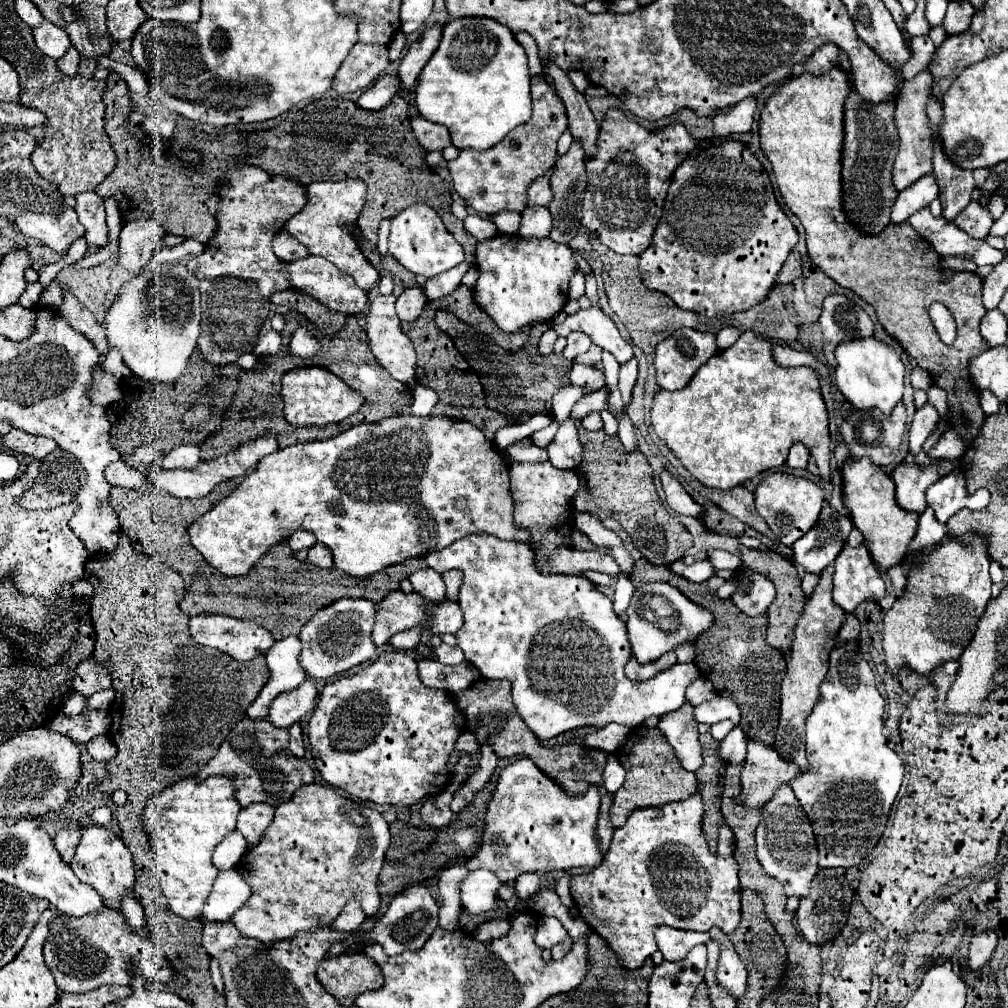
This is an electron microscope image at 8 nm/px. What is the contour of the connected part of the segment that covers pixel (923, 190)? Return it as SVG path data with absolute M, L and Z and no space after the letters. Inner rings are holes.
M924 176L920 178L916 184L912 184L910 188L902 190L898 194L898 200L892 208L890 220L894 224L902 224L906 222L916 210L928 206L934 198L938 198L938 184L934 176Z

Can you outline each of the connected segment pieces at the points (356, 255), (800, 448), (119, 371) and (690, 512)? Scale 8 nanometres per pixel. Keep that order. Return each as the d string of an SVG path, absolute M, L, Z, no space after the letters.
M350 178L340 182L314 182L308 186L308 194L310 202L304 206L302 212L298 212L286 222L286 230L298 242L302 242L310 250L310 254L330 260L338 270L350 274L364 292L370 292L378 284L380 272L366 260L366 256L358 248L358 242L344 228L344 224L356 222L360 208L364 206L366 200L366 184L362 180Z
M796 442L796 444L790 448L790 454L788 454L786 464L788 464L790 468L806 470L806 466L808 466L808 458L810 458L808 448L806 448L802 442Z
M114 347L110 348L110 352L106 354L106 358L104 358L102 366L104 366L104 370L108 370L108 372L116 374L116 378L118 378L118 380L120 380L120 378L124 378L124 376L128 374L128 368L123 362L122 355L118 349Z
M662 470L660 482L662 482L662 490L664 490L664 494L666 494L668 506L670 506L676 514L692 516L692 518L702 518L702 506L698 506L698 504L690 498L690 494L682 488L682 484L680 484L668 470Z

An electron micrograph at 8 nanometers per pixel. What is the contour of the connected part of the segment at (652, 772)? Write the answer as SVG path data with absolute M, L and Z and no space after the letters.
M632 728L628 742L616 750L616 758L626 770L626 782L614 794L614 804L610 808L610 818L616 828L622 826L634 810L662 806L674 800L686 800L696 792L696 776L682 768L674 748L670 748L670 744L664 740L664 734L658 728Z

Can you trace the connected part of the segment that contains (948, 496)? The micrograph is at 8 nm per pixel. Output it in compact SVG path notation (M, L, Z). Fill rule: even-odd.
M954 470L927 489L927 505L934 510L938 522L946 524L946 520L962 508L981 510L988 505L990 492L986 488L980 488L975 494L968 495L964 494L964 483L964 474Z

